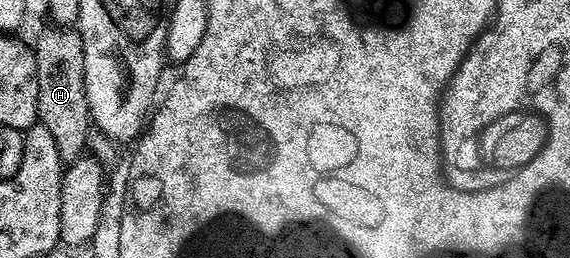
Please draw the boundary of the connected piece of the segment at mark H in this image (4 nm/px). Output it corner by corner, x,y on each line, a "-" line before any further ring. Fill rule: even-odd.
47,25
33,42
37,65
37,119
53,136
64,164
84,154
87,134
93,131
85,97
85,53
74,26

